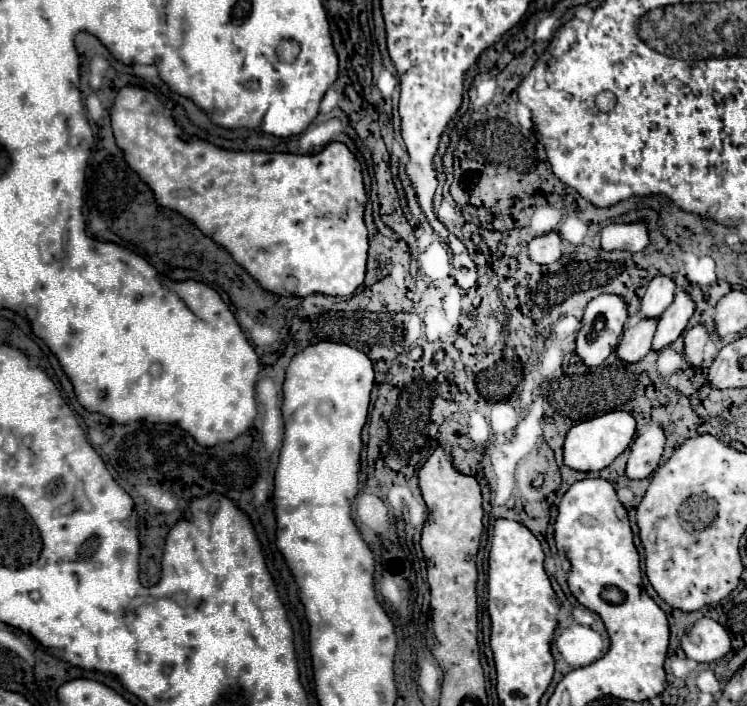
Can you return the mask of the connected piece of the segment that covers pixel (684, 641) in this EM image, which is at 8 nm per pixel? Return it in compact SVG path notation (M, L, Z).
M701 618L685 632L681 638L681 648L687 658L695 662L715 662L731 650L731 640L719 622Z

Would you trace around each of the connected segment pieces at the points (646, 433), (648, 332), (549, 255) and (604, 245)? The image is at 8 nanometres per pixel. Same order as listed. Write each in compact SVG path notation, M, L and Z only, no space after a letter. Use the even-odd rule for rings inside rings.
M659 424L647 426L631 444L631 454L627 460L625 474L631 480L643 480L651 476L661 460L665 446L665 434Z
M639 320L635 326L627 328L615 350L617 360L625 364L635 364L643 360L645 354L651 350L655 328L657 328L657 320Z
M557 232L537 236L529 242L527 252L535 264L551 264L561 256L561 238Z
M607 224L601 230L601 250L625 250L625 252L641 252L649 244L647 224Z

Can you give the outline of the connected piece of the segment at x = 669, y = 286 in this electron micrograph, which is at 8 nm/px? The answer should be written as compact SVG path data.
M657 276L649 282L645 296L641 298L639 316L641 318L659 318L675 296L675 282L667 276Z

